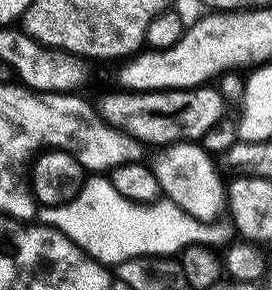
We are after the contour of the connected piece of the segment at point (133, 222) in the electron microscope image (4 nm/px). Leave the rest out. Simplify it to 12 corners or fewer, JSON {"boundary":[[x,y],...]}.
{"boundary":[[108,177],[39,219],[116,265],[216,245],[224,222],[164,197],[127,201]]}

